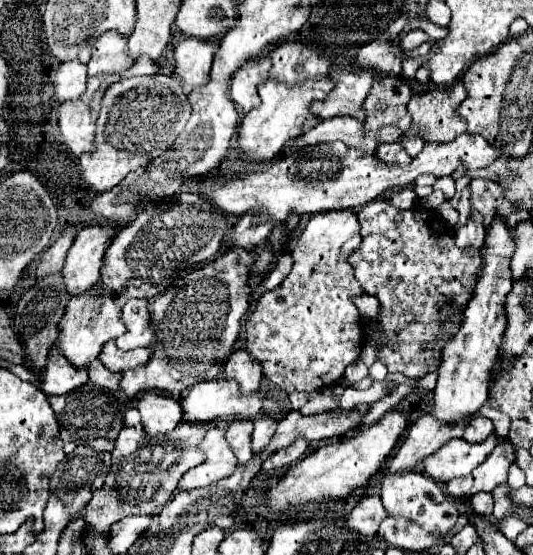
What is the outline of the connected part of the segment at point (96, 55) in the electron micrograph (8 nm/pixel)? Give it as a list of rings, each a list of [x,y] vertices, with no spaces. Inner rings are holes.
[[[116,30],[102,34],[92,46],[92,58],[88,62],[88,76],[100,72],[124,72],[134,64],[134,58],[126,54],[126,36],[120,36]]]

